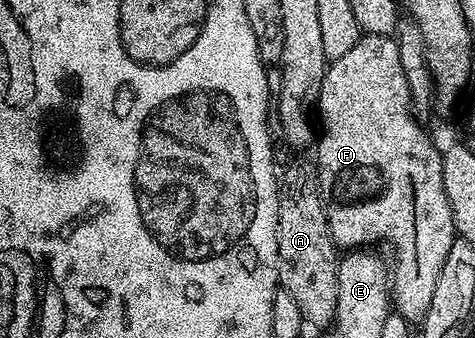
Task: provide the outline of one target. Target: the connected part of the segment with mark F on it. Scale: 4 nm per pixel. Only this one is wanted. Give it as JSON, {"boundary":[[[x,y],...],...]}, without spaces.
{"boundary":[[[361,35],[360,40],[355,44],[355,46],[348,51],[346,54],[342,54],[342,58],[331,61],[328,65],[328,69],[324,71],[324,77],[322,78],[322,90],[320,91],[320,107],[318,109],[318,128],[319,136],[318,143],[315,145],[314,153],[314,163],[316,166],[316,172],[320,176],[320,193],[324,199],[324,209],[326,210],[326,222],[330,226],[330,234],[332,235],[332,241],[335,242],[337,249],[340,250],[360,250],[365,246],[380,246],[380,244],[385,240],[390,247],[396,251],[396,268],[394,264],[394,279],[390,284],[390,300],[394,305],[395,315],[401,316],[402,318],[408,320],[409,322],[420,322],[423,321],[424,315],[430,310],[430,298],[434,298],[434,286],[438,286],[438,274],[442,274],[442,266],[446,262],[446,254],[450,254],[450,246],[457,240],[456,235],[456,223],[454,222],[454,214],[450,210],[450,202],[446,198],[446,190],[442,186],[442,152],[432,145],[429,133],[425,131],[419,120],[416,119],[412,114],[412,99],[410,98],[410,90],[406,86],[406,74],[402,70],[402,58],[398,58],[398,46],[396,45],[395,39],[391,36],[366,36]]]}

